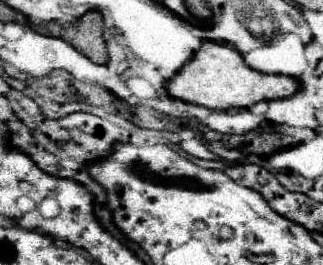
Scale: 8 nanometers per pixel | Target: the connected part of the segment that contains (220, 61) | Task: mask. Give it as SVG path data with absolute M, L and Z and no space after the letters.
M203 42L195 56L171 80L167 80L165 90L169 92L169 96L179 98L183 102L201 104L211 110L227 110L231 106L251 108L261 100L287 98L299 90L299 82L291 76L273 76L249 68L243 62L243 56L227 44Z

